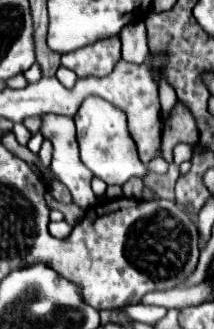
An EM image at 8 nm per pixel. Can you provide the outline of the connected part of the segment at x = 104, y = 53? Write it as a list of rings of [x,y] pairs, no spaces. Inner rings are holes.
[[[100,39],[88,47],[62,55],[62,65],[72,69],[78,77],[104,77],[120,59],[120,39]]]

